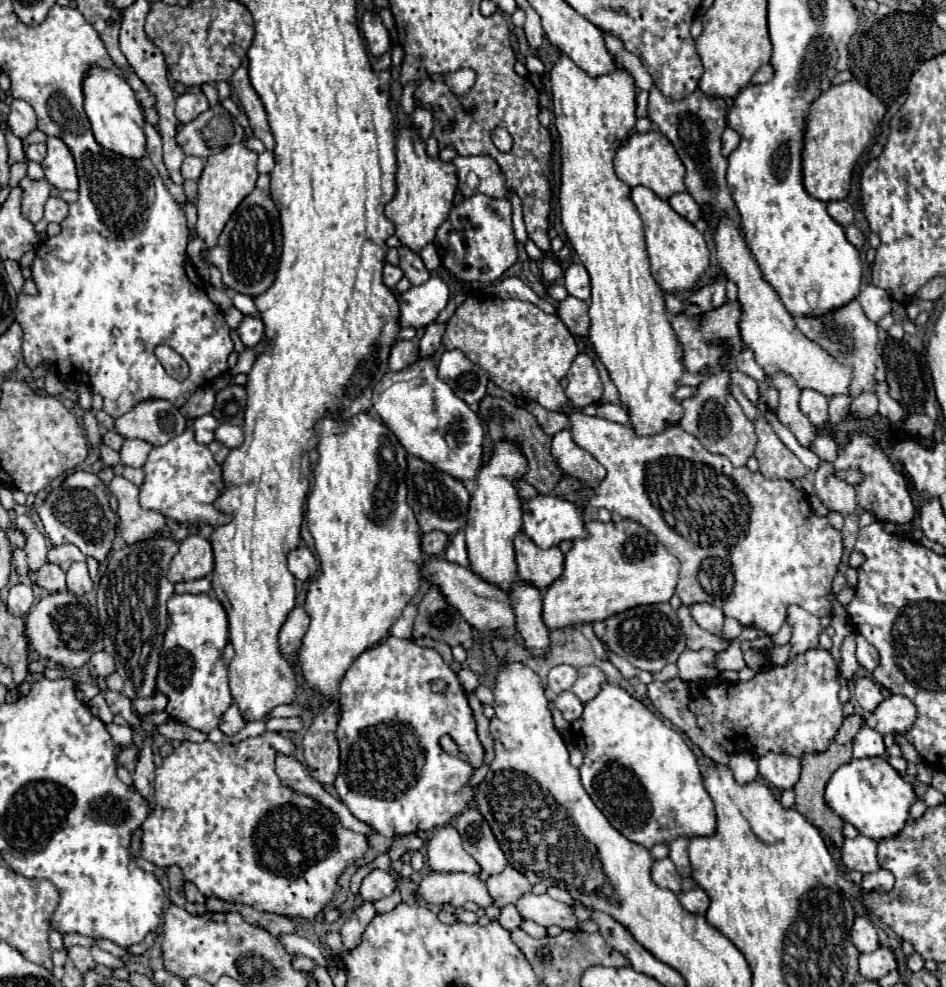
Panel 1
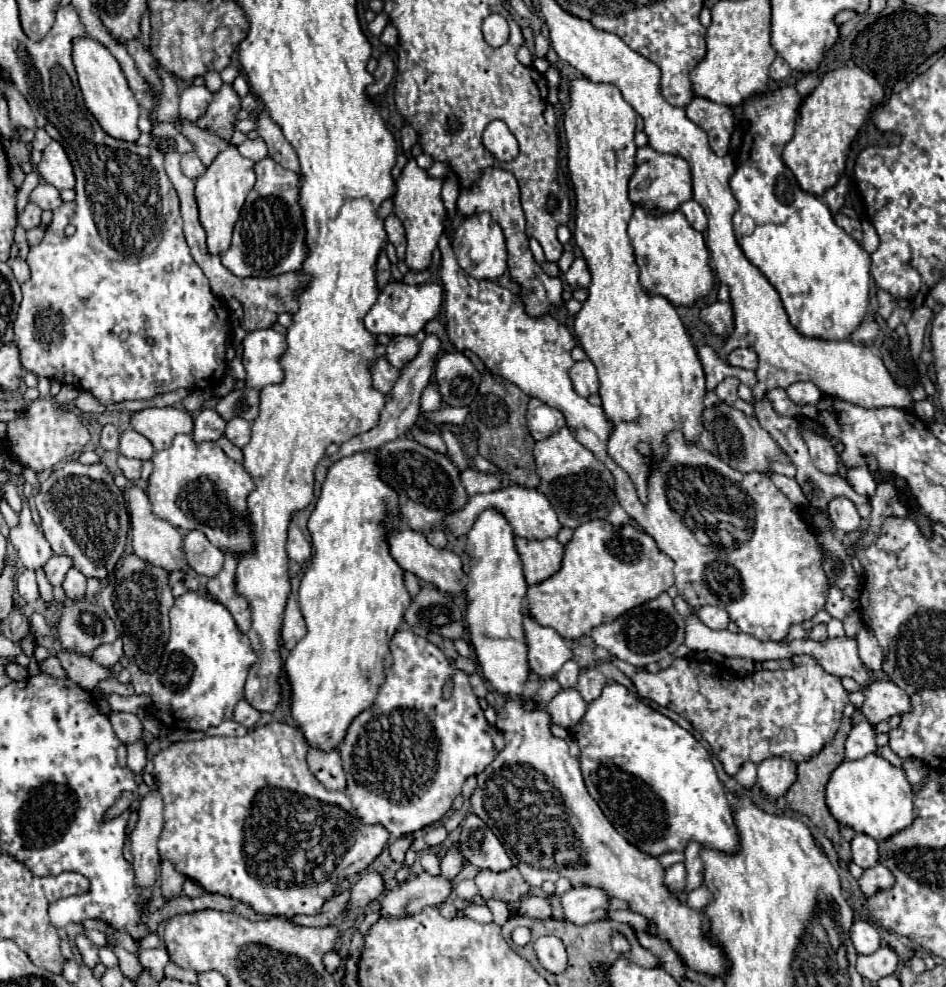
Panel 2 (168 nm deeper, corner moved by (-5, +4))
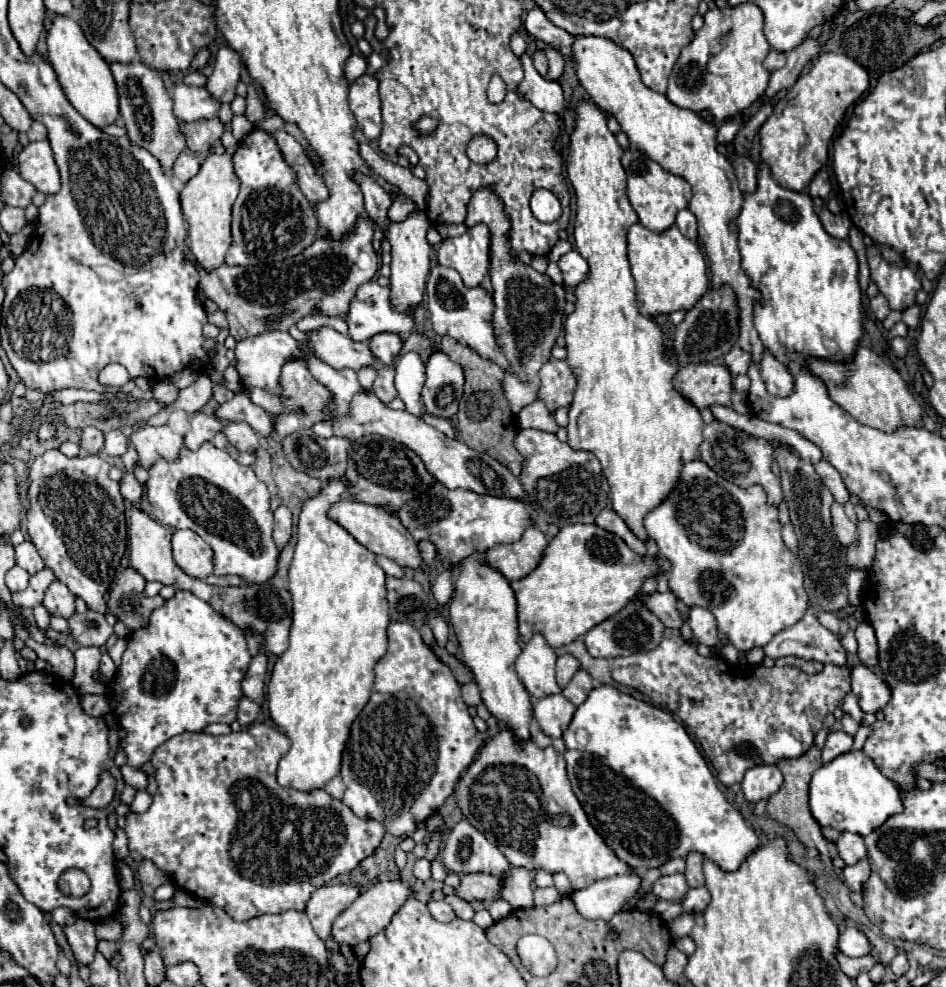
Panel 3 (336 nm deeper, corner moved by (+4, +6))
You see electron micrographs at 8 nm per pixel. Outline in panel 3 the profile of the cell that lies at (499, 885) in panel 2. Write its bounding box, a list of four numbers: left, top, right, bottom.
[456,873,500,903]

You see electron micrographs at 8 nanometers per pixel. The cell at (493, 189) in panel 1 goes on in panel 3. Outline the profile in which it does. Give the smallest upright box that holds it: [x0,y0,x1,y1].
[466,189,566,415]

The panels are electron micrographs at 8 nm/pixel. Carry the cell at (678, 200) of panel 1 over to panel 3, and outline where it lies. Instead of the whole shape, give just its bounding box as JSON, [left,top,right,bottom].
[676,209,698,241]

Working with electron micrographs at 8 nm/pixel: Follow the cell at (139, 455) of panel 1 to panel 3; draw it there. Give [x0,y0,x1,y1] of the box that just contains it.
[104,431,126,455]

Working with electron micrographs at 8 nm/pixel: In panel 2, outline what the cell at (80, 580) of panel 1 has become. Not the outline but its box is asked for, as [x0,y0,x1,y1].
[63,567,87,599]

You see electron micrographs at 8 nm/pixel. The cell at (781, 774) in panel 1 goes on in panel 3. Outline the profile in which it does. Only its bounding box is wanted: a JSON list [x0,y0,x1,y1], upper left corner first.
[740,765,782,803]

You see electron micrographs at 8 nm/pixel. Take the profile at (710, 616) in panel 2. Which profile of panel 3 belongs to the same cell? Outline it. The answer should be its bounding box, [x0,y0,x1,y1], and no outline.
[690,607,718,647]

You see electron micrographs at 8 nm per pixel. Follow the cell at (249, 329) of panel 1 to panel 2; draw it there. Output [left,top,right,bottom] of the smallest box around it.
[243,329,285,389]

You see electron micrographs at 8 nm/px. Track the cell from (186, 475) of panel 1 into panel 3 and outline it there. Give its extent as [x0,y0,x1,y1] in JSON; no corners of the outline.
[146,443,280,583]

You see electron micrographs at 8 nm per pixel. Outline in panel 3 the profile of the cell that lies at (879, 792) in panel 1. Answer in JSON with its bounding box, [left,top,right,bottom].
[810,751,902,837]

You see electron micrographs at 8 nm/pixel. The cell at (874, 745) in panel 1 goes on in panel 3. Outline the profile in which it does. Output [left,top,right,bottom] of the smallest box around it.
[822,731,852,765]

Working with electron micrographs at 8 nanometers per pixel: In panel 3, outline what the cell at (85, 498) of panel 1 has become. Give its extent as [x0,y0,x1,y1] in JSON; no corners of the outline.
[26,449,126,613]

